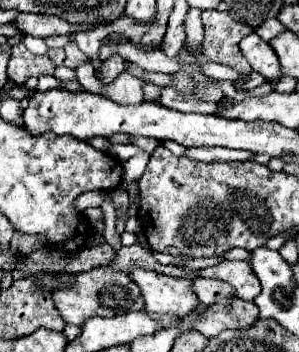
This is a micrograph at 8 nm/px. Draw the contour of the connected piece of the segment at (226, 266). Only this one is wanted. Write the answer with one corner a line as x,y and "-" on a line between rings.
224,260
212,268
204,268
198,272
198,276
206,278
218,278
228,282
234,288
234,296
242,300
254,300
260,294
260,282
252,272
250,262
232,262

